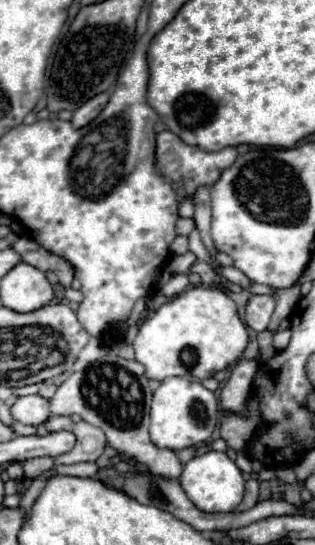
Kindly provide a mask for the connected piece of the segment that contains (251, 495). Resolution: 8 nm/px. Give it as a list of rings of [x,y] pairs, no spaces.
[[[250,478],[250,480],[246,482],[246,494],[244,494],[244,500],[242,500],[240,506],[236,508],[236,512],[244,512],[244,510],[250,510],[252,506],[256,506],[256,502],[258,502],[258,486],[260,486],[260,480]]]

